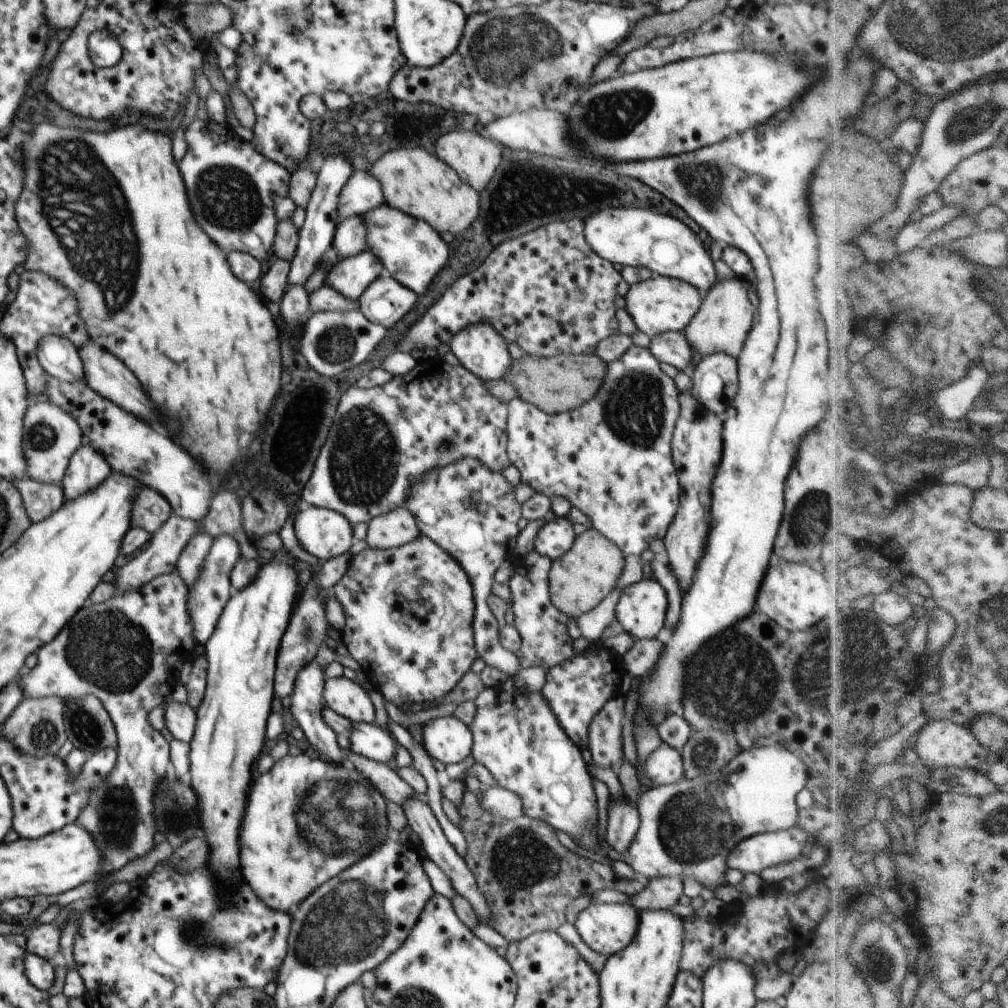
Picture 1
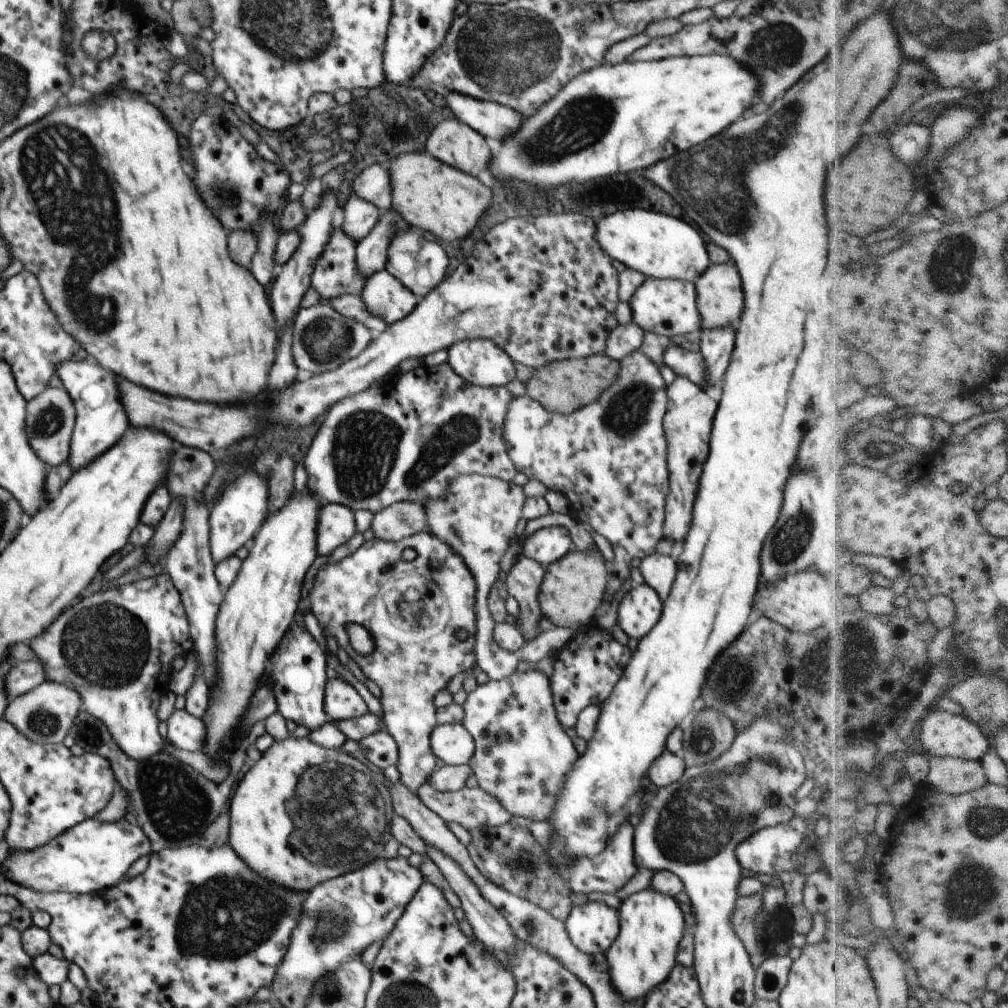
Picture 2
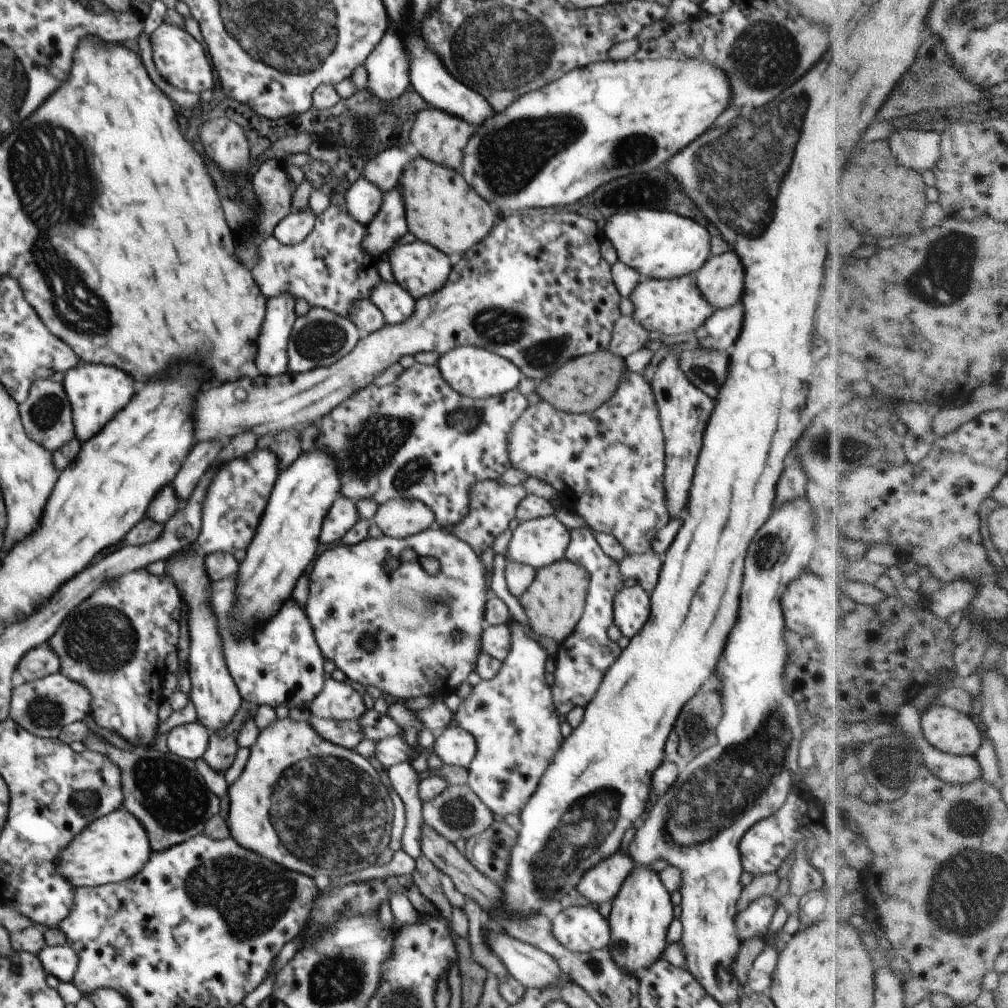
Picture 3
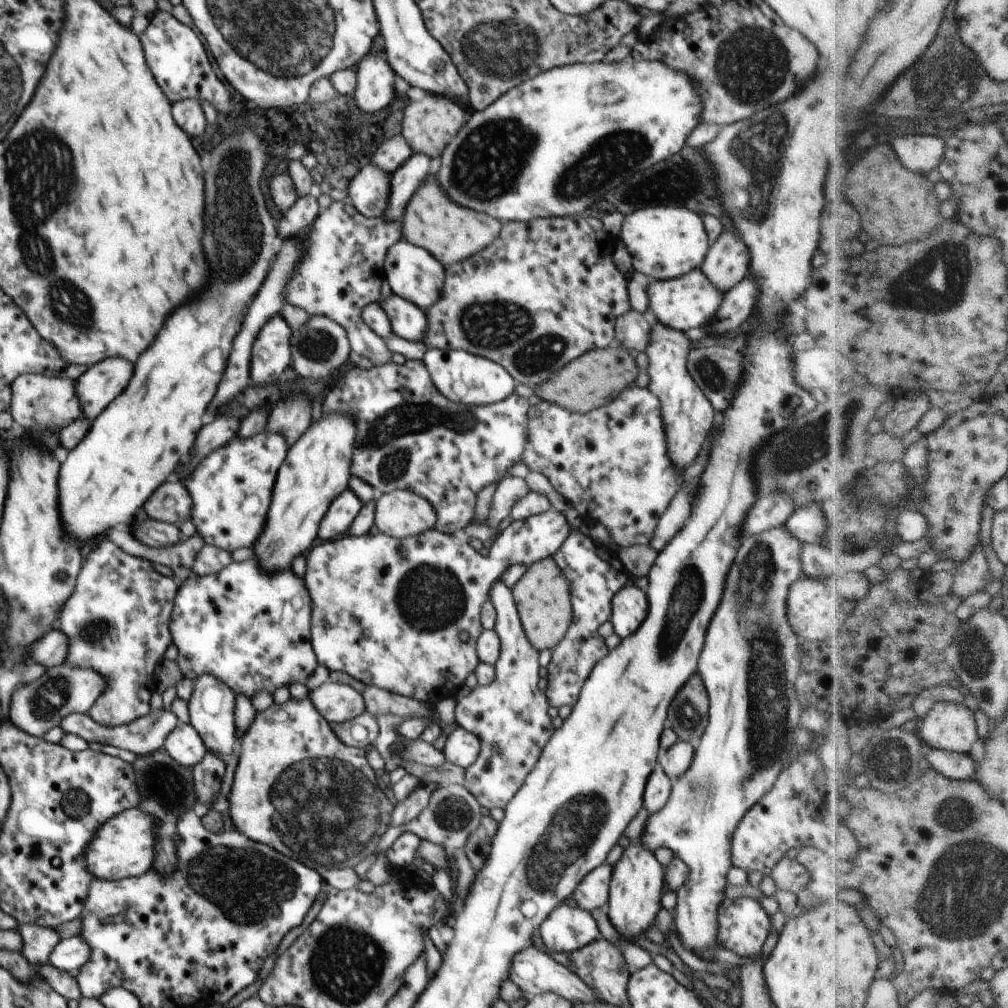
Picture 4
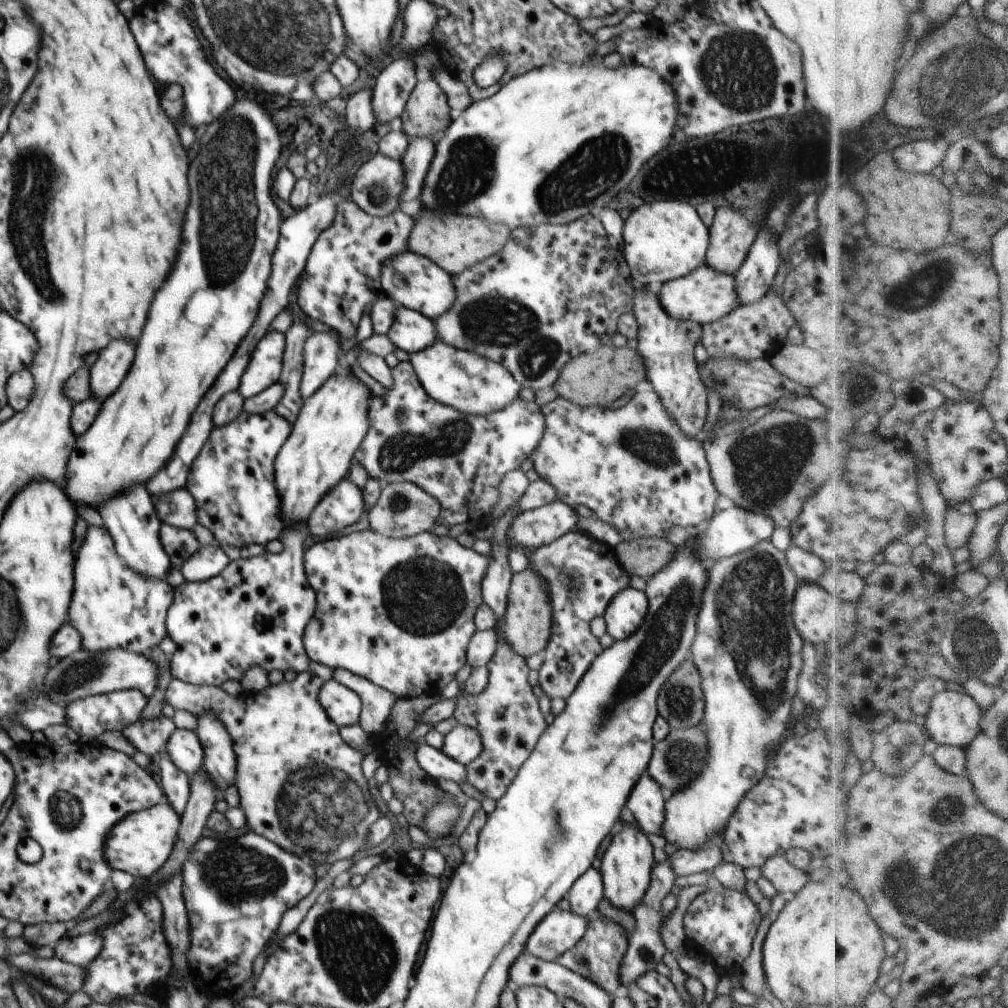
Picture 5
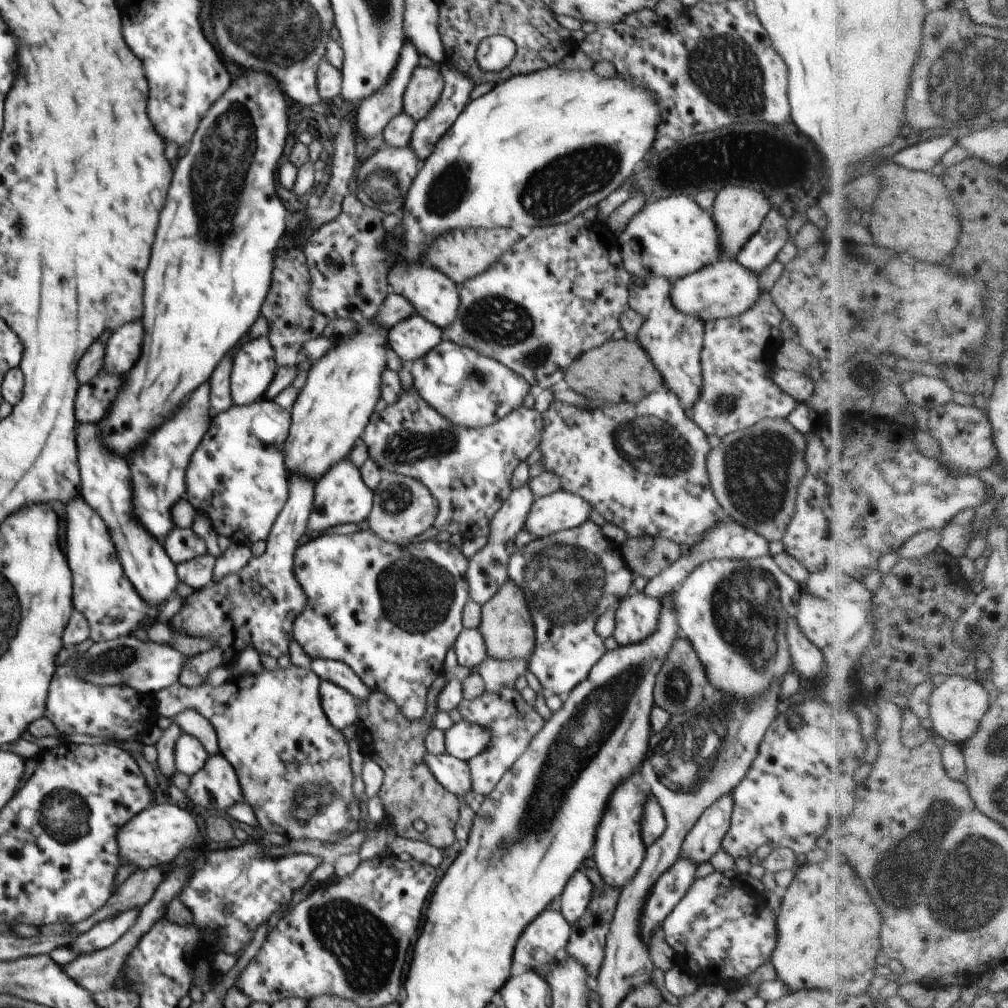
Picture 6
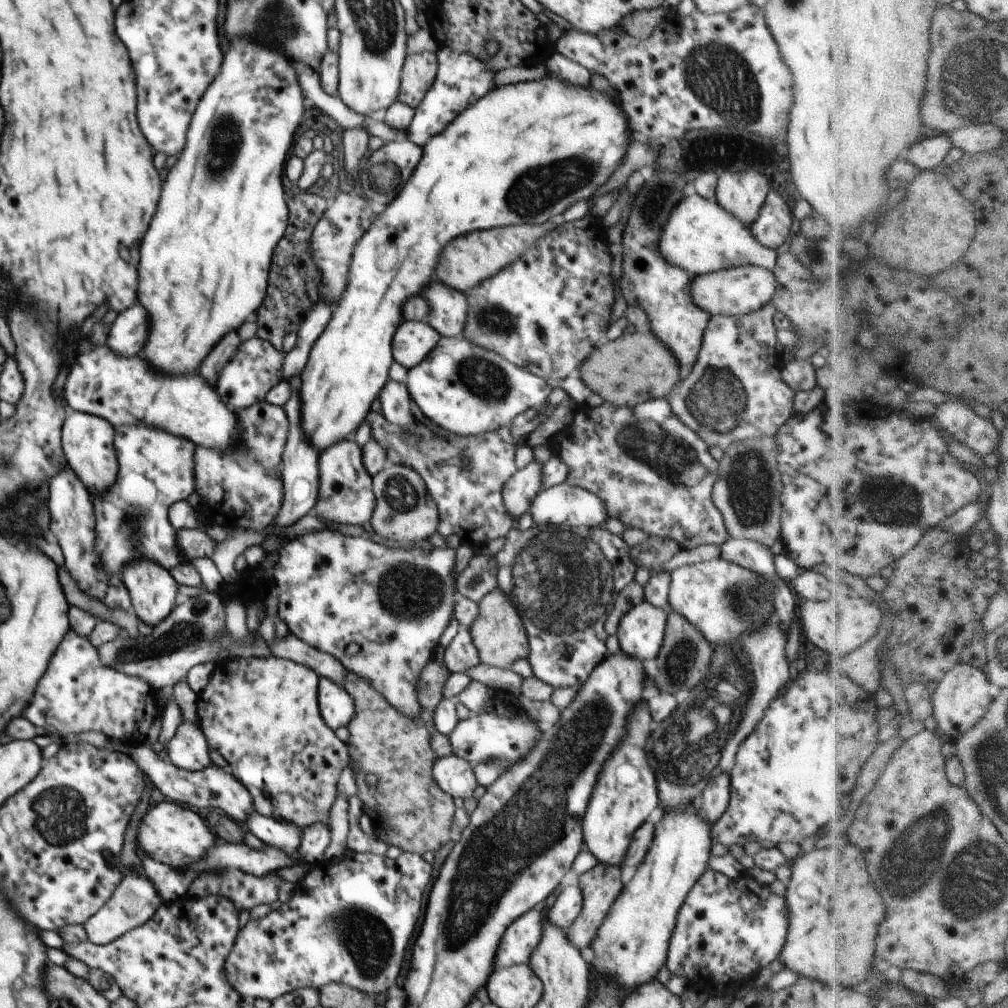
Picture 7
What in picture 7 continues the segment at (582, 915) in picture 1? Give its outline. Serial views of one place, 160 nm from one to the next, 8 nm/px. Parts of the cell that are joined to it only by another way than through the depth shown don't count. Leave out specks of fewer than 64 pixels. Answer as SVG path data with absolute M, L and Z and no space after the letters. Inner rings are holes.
M539 906L516 919L505 930L497 950L495 968L505 969L514 965L528 965L533 952L541 943L543 912Z

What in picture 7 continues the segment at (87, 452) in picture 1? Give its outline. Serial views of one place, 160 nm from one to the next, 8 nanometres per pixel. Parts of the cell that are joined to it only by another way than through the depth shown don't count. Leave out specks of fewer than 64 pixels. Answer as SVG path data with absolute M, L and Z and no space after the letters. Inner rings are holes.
M132 306L122 312L112 324L108 336L108 348L120 356L138 356L148 338L148 314L142 306Z

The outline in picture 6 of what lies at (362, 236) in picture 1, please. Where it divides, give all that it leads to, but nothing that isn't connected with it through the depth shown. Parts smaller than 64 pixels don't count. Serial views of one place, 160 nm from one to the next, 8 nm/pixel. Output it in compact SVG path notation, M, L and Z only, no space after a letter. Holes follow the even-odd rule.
M410 147L380 149L371 157L366 155L359 163L360 168L355 174L355 195L362 201L362 204L370 208L377 208L386 214L397 213L404 206L406 192L422 165L421 160Z

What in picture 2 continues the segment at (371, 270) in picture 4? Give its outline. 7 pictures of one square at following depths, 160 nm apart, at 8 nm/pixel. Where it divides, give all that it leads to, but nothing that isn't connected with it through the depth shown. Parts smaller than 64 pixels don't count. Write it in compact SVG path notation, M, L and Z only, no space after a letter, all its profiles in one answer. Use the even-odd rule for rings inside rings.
M200 115L191 125L190 150L194 160L194 184L202 200L226 230L251 232L257 249L250 272L262 286L268 286L280 271L280 265L274 260L280 230L276 229L272 218L292 183L290 175L280 164L263 159L224 116ZM333 228L328 246L322 251L314 265L314 272L311 276L311 286L321 296L321 302L328 302L343 294L360 295L365 278L357 271L355 261L356 243L341 229Z

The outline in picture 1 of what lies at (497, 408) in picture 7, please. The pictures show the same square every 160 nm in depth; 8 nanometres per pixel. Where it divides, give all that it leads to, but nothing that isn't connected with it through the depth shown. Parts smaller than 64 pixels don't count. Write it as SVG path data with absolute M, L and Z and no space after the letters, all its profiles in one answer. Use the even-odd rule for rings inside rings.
M488 323L471 324L449 342L451 351L473 375L485 380L500 380L511 363L505 338Z

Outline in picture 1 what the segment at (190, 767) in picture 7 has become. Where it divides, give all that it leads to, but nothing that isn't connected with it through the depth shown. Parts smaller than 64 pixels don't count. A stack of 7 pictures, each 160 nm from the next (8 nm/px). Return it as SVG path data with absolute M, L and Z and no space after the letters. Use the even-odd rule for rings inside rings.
M169 699L165 703L165 727L175 739L186 745L192 740L197 723L197 711L187 701L184 703Z

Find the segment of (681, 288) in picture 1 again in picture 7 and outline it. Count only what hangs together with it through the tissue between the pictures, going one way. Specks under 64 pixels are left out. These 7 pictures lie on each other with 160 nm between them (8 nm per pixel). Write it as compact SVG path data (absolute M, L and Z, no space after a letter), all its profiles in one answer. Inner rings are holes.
M754 265L731 267L726 270L699 275L692 279L690 294L694 304L708 312L726 316L745 316L771 302L776 294L776 278L772 271Z

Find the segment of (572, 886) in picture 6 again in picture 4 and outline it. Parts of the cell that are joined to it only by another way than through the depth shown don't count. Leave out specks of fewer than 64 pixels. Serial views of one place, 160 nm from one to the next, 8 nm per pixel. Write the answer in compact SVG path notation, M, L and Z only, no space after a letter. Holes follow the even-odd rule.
M602 863L576 886L573 896L580 909L591 913L608 903L612 868L610 864Z

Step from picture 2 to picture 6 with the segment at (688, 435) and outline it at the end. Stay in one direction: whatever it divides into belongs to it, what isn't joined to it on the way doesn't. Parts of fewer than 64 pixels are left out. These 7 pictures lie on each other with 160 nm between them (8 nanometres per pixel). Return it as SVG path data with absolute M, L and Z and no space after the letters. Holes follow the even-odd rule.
M652 272L647 277L634 278L629 284L629 308L643 316L637 341L648 353L651 363L663 378L663 384L678 398L686 414L690 415L701 397L703 376L700 353L703 345L704 322L674 308L670 298L671 282Z

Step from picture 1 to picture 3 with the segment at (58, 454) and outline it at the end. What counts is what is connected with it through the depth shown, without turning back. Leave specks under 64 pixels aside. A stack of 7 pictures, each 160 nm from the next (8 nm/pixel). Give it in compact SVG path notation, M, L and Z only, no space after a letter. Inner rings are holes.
M38 379L32 383L28 398L19 404L19 413L26 434L46 450L54 452L75 438L72 407L62 384L52 379Z

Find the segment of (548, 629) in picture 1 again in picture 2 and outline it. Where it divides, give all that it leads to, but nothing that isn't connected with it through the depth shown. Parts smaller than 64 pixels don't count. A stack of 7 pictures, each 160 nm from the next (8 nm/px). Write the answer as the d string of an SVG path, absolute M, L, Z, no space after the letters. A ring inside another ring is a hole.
M520 556L511 566L505 583L510 596L518 601L519 616L516 626L526 641L533 641L543 631L540 620L545 618L538 600L543 584L545 567L532 558Z

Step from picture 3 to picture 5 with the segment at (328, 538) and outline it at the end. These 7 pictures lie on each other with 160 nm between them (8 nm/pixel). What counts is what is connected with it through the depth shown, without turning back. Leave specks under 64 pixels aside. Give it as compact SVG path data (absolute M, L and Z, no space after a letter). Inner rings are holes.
M347 476L322 497L309 516L306 528L314 536L326 539L330 534L358 522L364 509L363 489L358 488Z

